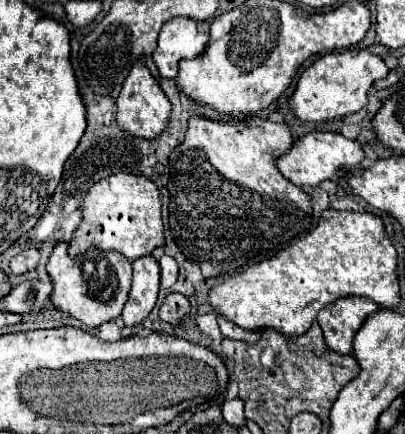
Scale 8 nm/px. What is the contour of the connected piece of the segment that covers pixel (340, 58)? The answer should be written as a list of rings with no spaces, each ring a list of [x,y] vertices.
[[[344,49],[336,53],[326,53],[318,57],[298,79],[296,91],[290,97],[290,111],[300,121],[330,121],[336,117],[346,117],[358,113],[368,103],[368,89],[374,81],[384,79],[388,67],[384,61],[366,49]]]

